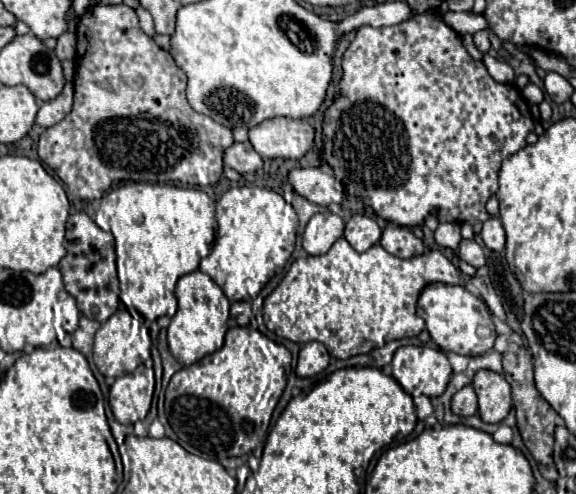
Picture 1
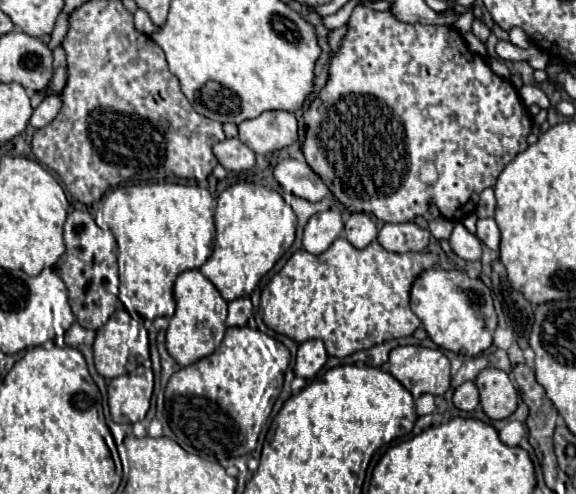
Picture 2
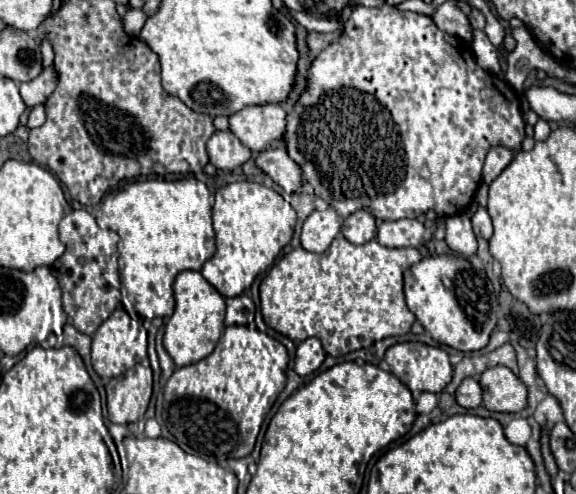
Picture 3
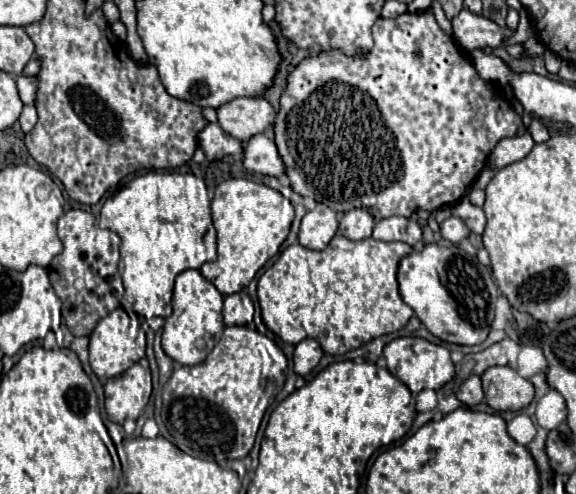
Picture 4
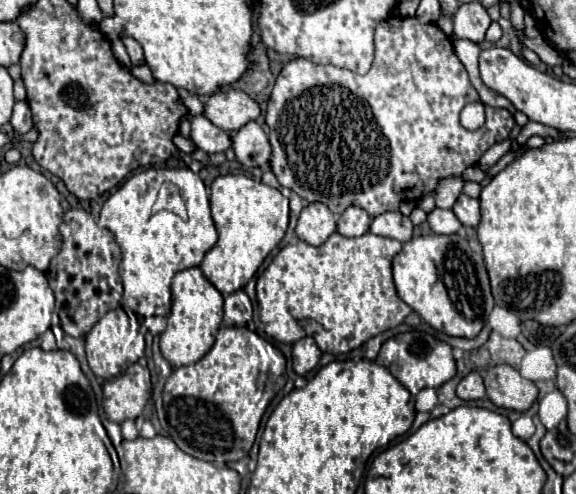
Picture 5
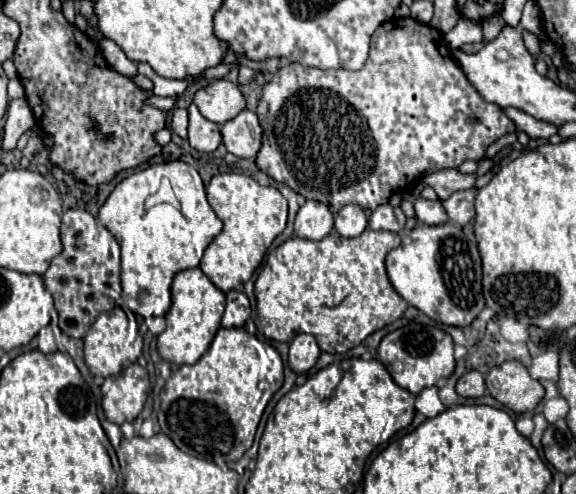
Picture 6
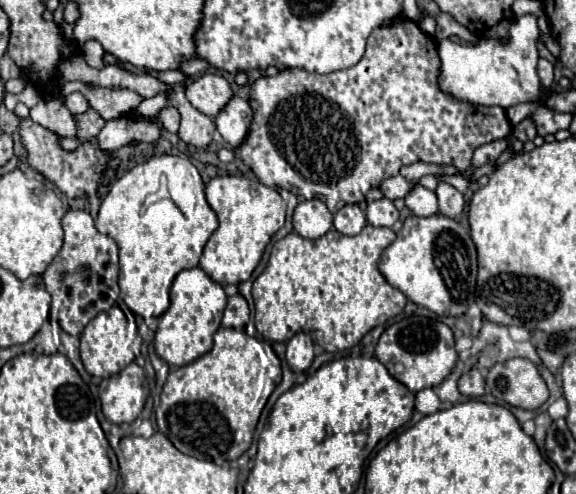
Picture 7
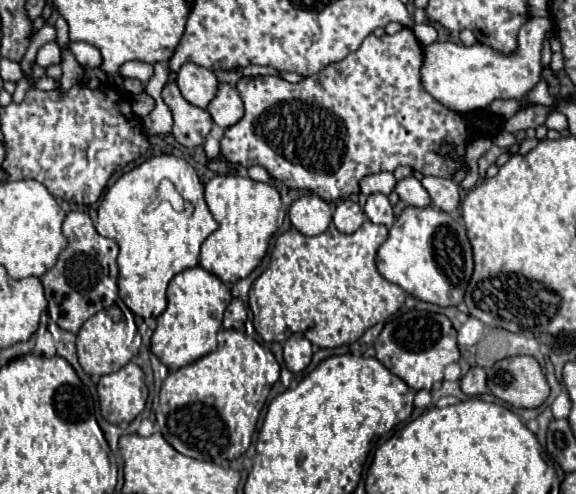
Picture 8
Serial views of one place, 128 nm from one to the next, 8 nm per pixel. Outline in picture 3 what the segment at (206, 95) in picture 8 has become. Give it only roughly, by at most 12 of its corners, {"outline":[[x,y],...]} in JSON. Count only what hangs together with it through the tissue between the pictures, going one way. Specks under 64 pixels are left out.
{"outline":[[278,104],[242,108],[230,116],[236,138],[262,152],[284,136]]}

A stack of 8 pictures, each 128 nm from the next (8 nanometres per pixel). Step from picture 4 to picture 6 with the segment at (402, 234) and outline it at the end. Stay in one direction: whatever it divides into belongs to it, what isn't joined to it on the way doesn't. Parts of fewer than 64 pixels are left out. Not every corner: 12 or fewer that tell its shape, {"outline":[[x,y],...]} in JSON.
{"outline":[[390,204],[370,214],[372,230],[398,234],[406,226],[406,216]]}

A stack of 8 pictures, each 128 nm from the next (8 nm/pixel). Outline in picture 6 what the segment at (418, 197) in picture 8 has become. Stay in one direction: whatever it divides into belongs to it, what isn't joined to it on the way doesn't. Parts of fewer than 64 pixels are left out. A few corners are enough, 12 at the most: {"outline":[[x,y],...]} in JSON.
{"outline":[[440,200],[416,204],[416,218],[428,226],[448,222]]}

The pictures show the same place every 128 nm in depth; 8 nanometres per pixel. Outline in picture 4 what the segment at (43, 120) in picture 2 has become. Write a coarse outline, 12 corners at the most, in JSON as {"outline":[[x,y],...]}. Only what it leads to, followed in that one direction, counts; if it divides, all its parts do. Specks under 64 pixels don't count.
{"outline":[[24,106],[20,126],[30,132],[38,122],[36,106]]}

